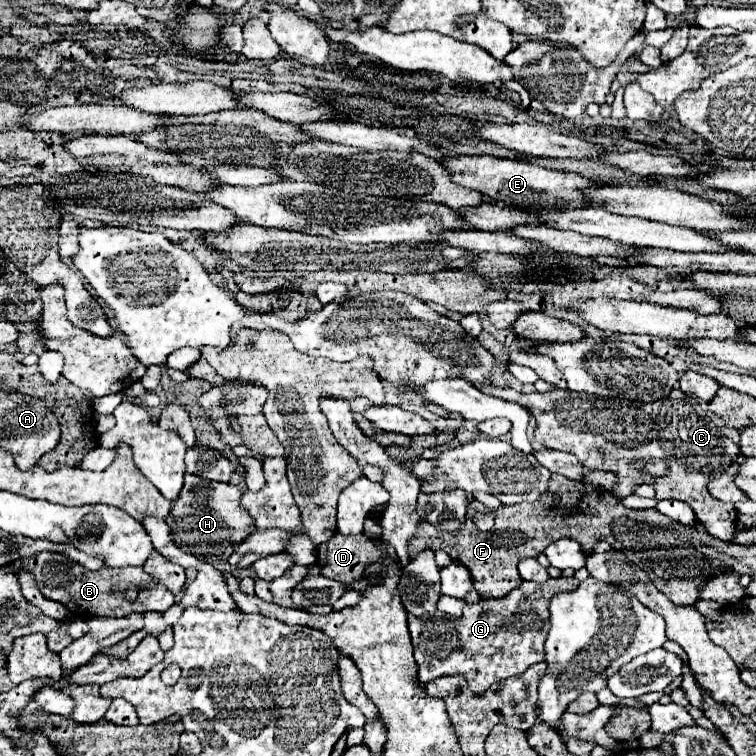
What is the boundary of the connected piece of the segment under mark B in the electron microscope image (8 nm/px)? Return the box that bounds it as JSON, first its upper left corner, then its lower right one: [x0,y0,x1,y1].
[10,551,172,617]

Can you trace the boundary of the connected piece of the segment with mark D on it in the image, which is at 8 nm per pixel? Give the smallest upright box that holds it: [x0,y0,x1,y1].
[316,533,390,585]

